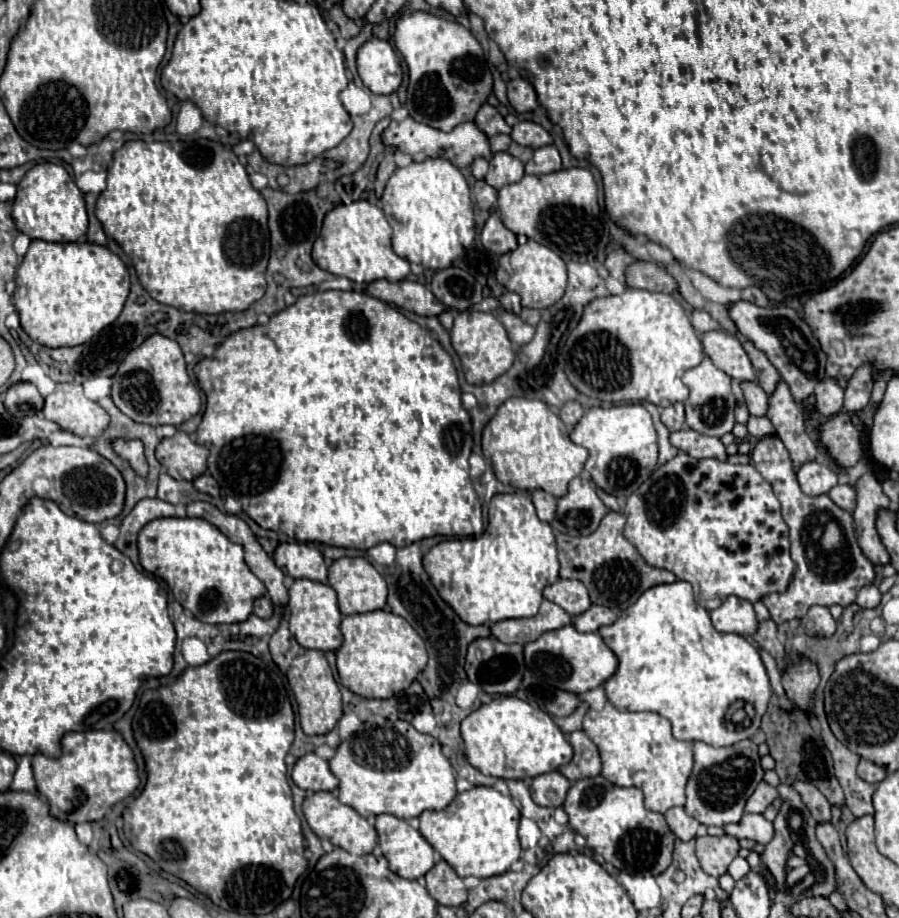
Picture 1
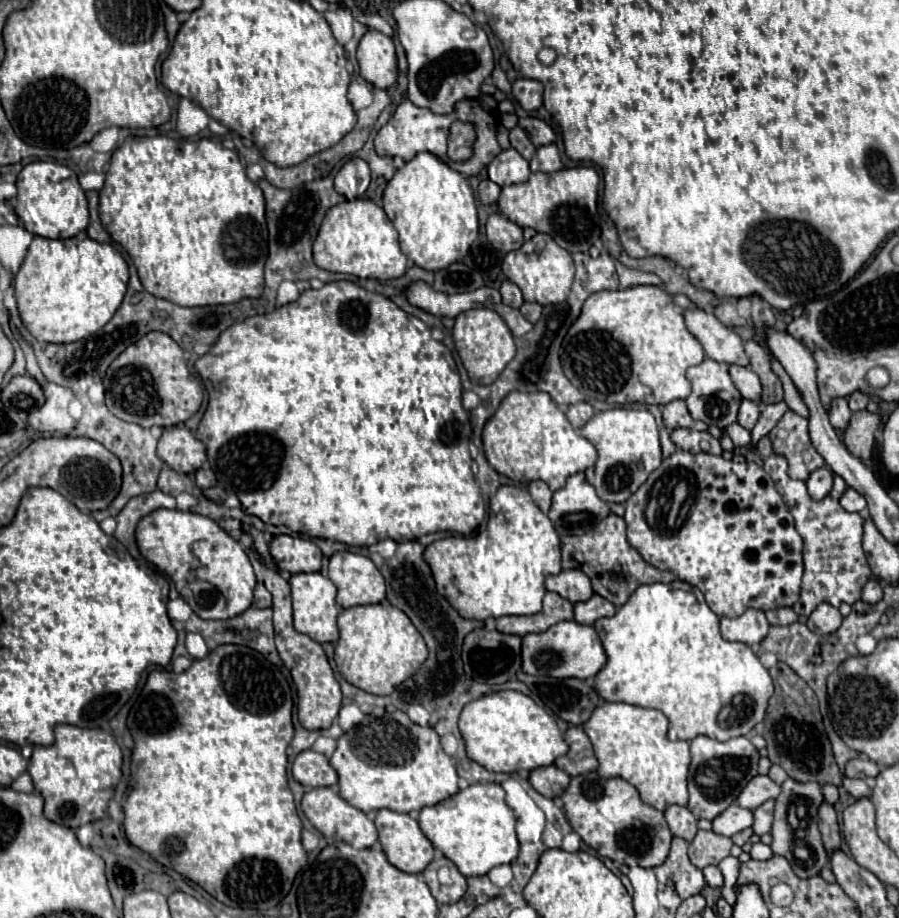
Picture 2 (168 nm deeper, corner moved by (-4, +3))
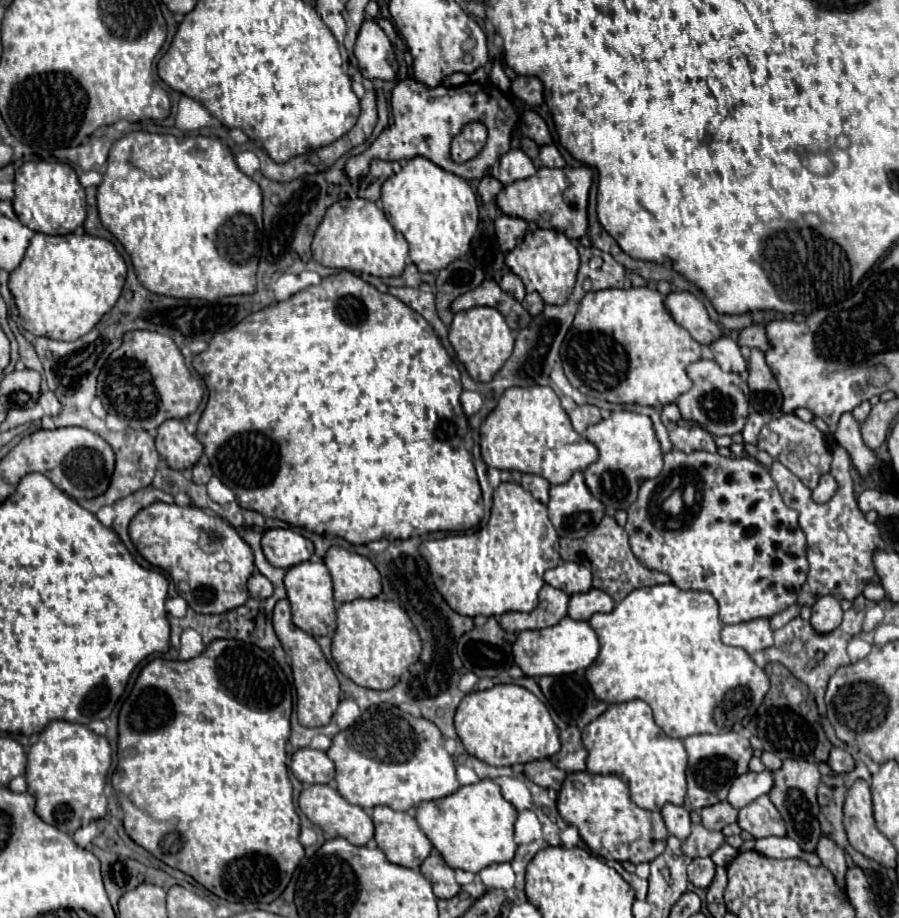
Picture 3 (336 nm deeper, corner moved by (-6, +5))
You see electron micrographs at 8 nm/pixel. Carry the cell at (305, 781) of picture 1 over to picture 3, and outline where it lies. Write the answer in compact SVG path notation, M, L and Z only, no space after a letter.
M311 747L293 753L291 771L301 783L331 783L335 777L335 765L327 753Z

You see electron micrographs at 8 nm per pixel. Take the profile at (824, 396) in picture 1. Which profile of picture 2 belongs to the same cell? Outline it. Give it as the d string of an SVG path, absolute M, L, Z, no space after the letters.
M835 399L833 405L831 405L831 411L829 411L829 419L831 419L831 425L839 431L845 431L847 425L849 425L849 419L851 419L851 409L847 407L847 399Z

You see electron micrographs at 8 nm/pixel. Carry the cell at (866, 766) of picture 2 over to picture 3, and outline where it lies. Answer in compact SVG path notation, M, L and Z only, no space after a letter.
M831 749L831 755L829 755L829 767L837 773L837 775L845 775L849 771L855 769L855 759L851 753L843 751L843 749Z

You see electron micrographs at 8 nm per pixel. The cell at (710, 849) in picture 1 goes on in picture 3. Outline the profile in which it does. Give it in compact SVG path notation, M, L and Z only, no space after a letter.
M693 825L691 835L683 841L683 853L691 859L711 857L721 845L725 845L725 835L721 831L709 831L703 825Z

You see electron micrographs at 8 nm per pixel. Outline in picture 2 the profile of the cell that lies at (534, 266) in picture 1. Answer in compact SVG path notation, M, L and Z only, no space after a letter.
M537 233L535 237L525 241L521 249L505 255L503 273L507 275L509 281L517 283L525 301L537 301L541 305L555 305L555 303L563 303L569 295L569 289L575 277L575 265L573 265L569 251L561 249L553 241L551 235Z

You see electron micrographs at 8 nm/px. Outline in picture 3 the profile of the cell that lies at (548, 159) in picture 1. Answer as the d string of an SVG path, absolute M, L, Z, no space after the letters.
M543 145L539 157L535 159L535 165L537 167L557 167L557 169L563 169L565 161L563 161L563 157L561 157L561 153L559 153L559 149L555 145Z

